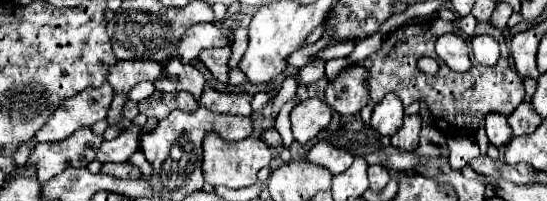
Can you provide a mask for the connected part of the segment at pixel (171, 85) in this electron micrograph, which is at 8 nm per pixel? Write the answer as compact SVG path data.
M170 59L166 65L166 73L164 77L160 77L154 87L158 91L164 93L172 93L172 91L188 91L196 101L200 99L202 91L204 91L204 77L202 73L192 67L192 65L182 65L176 59Z

